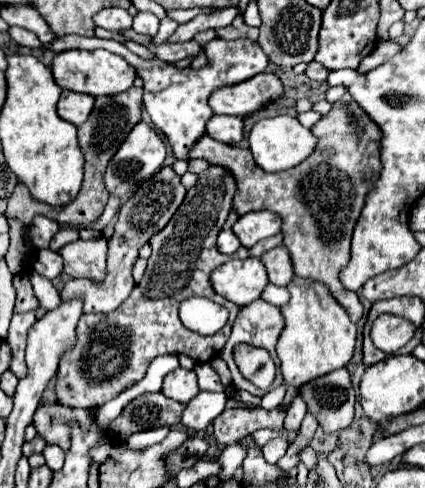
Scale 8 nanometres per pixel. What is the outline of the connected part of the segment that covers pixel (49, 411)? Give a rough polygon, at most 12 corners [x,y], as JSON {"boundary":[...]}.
{"boundary":[[45,404],[35,428],[49,442],[69,448],[69,420],[89,428],[89,410]]}

